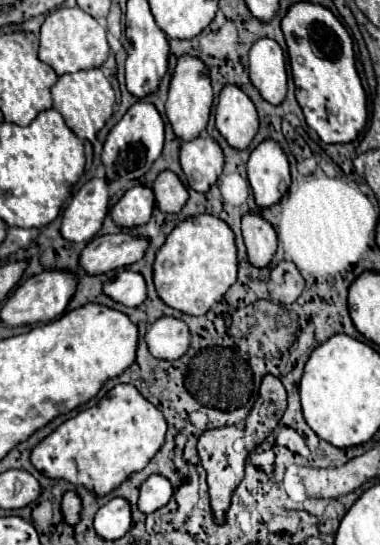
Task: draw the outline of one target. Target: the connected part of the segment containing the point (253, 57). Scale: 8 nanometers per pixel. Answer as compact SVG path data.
M259 39L251 47L249 79L267 103L281 105L287 93L287 71L285 71L285 57L277 41Z

